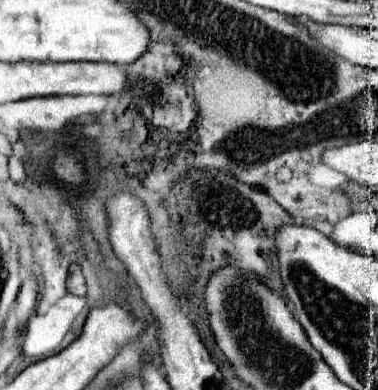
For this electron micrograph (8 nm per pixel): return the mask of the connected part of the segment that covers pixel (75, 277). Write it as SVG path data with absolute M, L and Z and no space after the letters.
M74 263L74 265L70 265L66 285L68 285L68 291L70 291L70 293L80 295L80 297L84 297L84 295L86 295L86 281L84 281L84 275L82 275L80 265L76 265L76 263Z

